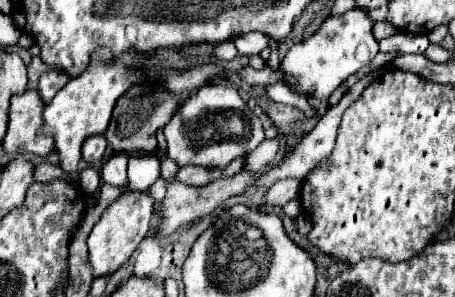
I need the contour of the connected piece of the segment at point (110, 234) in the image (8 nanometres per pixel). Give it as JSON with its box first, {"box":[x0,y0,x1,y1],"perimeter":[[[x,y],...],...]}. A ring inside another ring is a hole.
{"box":[89,191,155,277],"perimeter":[[[125,191],[110,205],[95,225],[95,237],[89,237],[89,261],[93,277],[113,275],[137,249],[141,239],[149,233],[151,217],[155,211],[155,199],[149,191]]]}

